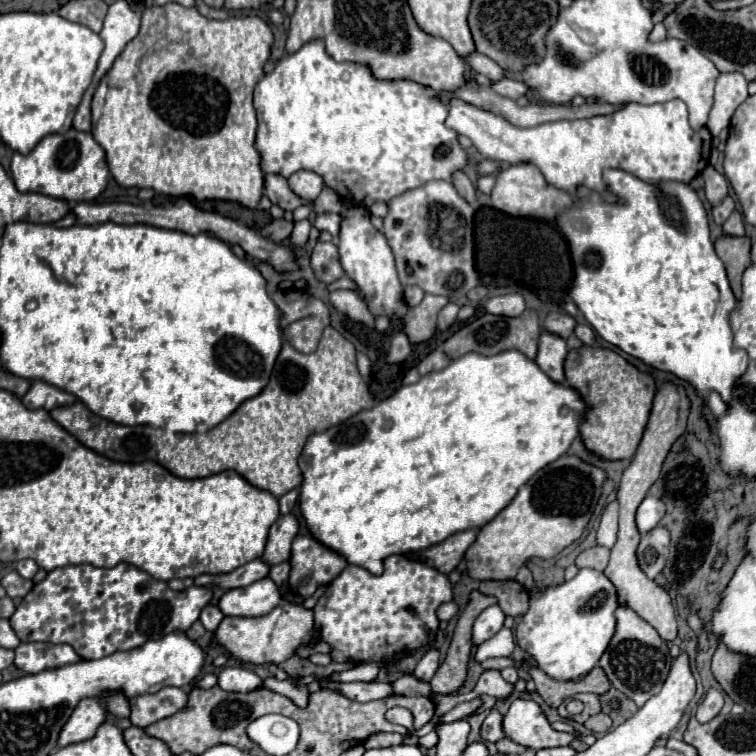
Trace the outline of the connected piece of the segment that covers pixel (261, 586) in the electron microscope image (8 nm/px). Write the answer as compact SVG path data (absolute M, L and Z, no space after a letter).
M264 578L250 586L228 590L218 600L218 608L226 616L264 616L276 608L280 600L278 586L270 578Z

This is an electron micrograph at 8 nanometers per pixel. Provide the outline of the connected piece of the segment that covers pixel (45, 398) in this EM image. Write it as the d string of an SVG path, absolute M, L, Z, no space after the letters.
M42 380L32 382L30 390L26 392L26 396L22 398L26 408L44 408L44 410L52 410L56 406L64 406L64 404L74 404L76 396L48 384Z

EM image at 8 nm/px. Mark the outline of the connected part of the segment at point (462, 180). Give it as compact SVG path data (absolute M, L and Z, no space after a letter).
M456 170L452 174L452 184L454 184L454 188L458 190L458 194L464 200L468 200L468 202L474 202L476 200L476 188L474 188L474 184L470 182L470 178L462 170Z

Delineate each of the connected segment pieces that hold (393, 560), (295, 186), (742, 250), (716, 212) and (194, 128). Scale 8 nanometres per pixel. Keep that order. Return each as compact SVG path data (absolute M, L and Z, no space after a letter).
M388 556L384 558L384 572L380 576L374 576L366 568L348 564L344 572L330 582L324 596L316 602L314 624L316 630L320 630L320 640L332 646L334 662L348 662L348 660L370 662L370 660L380 660L384 656L392 656L396 652L416 652L422 646L430 644L440 624L436 618L436 610L440 604L450 600L452 600L452 584L446 574L436 572L436 568L408 560L404 556Z
M298 170L288 178L288 184L294 194L298 194L304 200L316 200L318 194L324 188L324 180L310 170Z
M720 236L716 240L716 252L726 264L728 280L736 298L740 298L740 278L750 266L750 238L748 236Z
M726 196L720 204L716 204L716 206L712 208L712 216L714 216L716 224L724 224L724 222L726 222L726 218L732 214L734 206L736 206L736 204L734 204L732 196Z
M176 2L146 8L138 36L126 44L92 98L92 136L106 150L116 182L126 188L152 188L166 196L230 200L256 208L264 192L264 174L254 148L252 92L264 76L272 40L269 24L258 16L210 20L196 8L184 8Z

